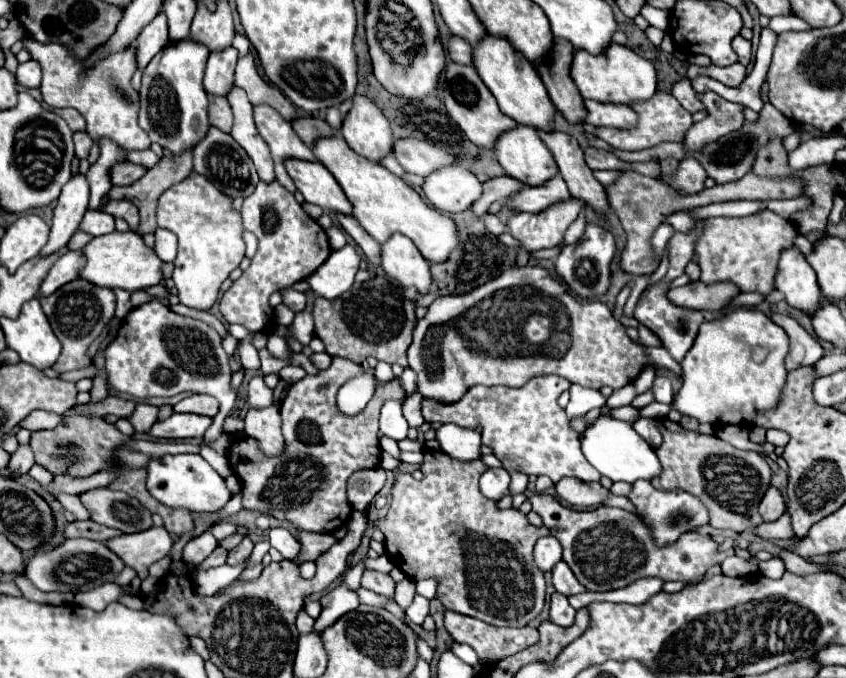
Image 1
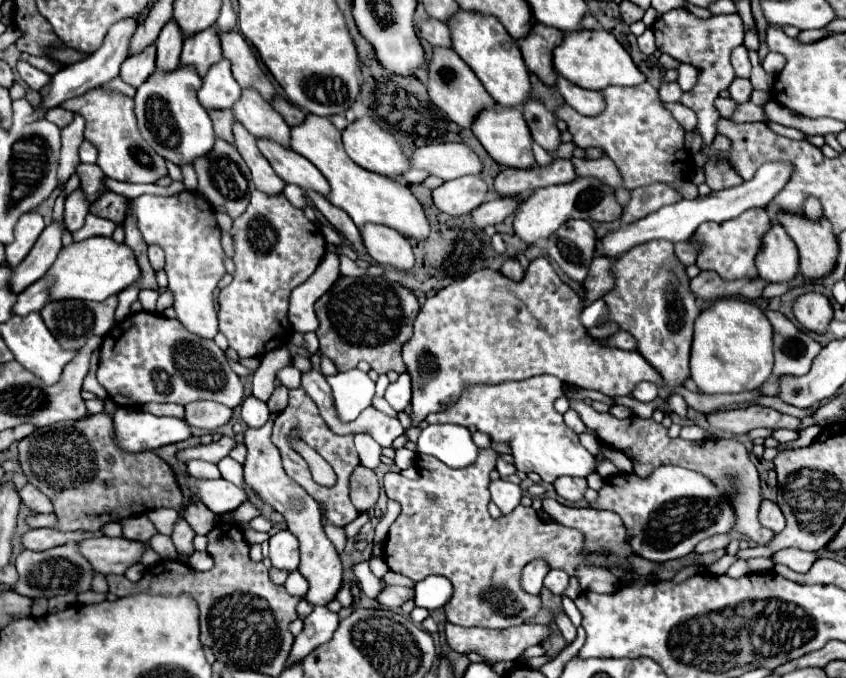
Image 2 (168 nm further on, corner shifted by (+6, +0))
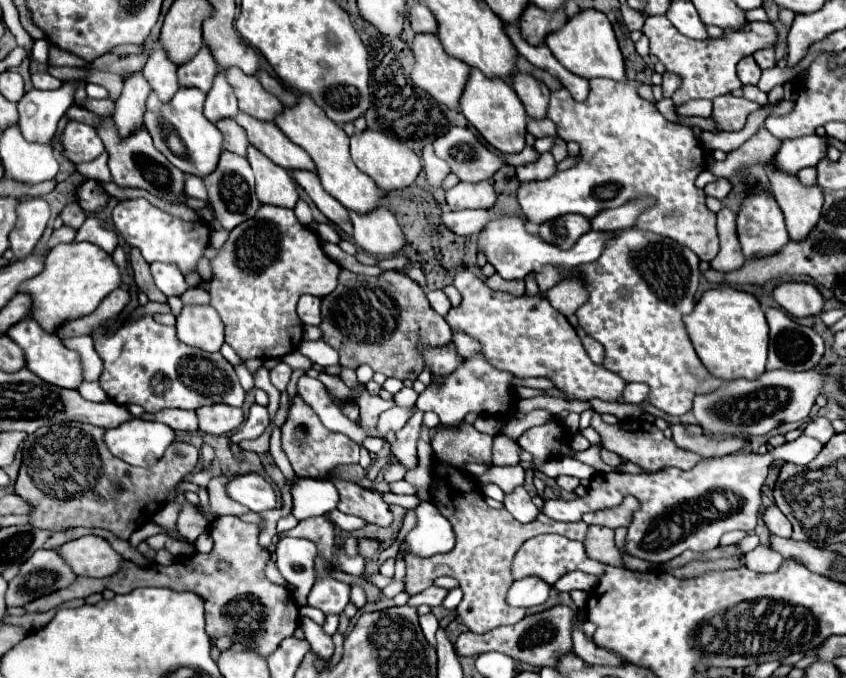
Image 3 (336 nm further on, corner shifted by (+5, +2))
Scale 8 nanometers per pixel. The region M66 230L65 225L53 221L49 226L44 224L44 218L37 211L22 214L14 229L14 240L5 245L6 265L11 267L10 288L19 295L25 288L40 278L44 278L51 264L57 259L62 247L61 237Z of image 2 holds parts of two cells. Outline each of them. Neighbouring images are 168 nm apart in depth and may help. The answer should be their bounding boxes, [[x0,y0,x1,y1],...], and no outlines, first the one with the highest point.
[[5,211,45,267],[10,221,65,295]]

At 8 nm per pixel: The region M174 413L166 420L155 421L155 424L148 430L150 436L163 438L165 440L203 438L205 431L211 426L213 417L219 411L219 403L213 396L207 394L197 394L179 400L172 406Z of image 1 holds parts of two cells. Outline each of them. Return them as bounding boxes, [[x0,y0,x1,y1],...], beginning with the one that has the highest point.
[[172,394,219,418],[148,413,213,440]]

